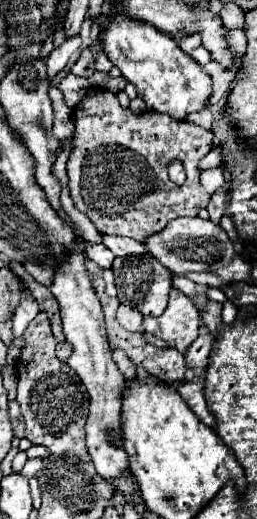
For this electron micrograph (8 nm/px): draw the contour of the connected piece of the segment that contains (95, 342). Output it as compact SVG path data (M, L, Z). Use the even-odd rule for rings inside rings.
M81 246L75 248L69 254L69 262L55 272L51 292L59 300L59 306L61 306L65 342L73 346L73 354L69 356L67 364L79 374L79 378L83 380L83 384L89 392L89 398L91 398L89 418L87 418L87 426L85 426L87 428L87 450L93 458L97 472L105 480L113 480L115 488L125 492L125 498L129 498L131 492L137 488L137 482L135 480L127 482L121 478L121 472L129 470L127 452L121 446L123 444L121 442L121 404L123 404L125 378L117 370L117 366L111 358L111 348L109 348L107 334L105 334L103 310L101 310L101 304L97 302L93 284L87 276Z

